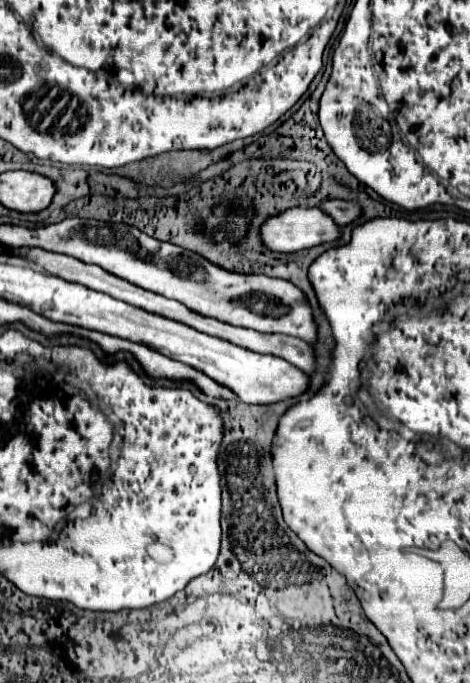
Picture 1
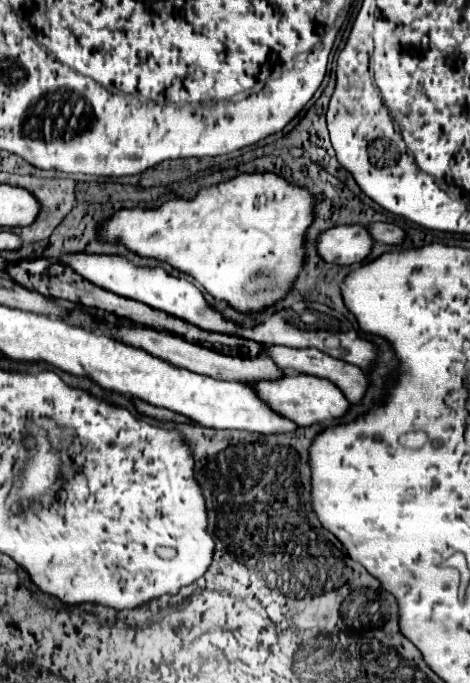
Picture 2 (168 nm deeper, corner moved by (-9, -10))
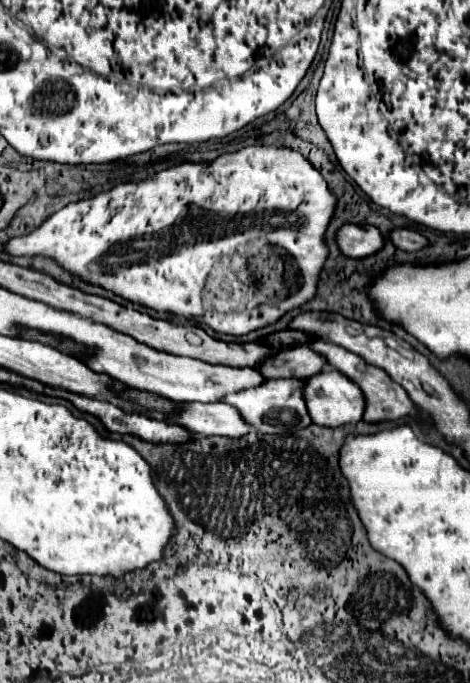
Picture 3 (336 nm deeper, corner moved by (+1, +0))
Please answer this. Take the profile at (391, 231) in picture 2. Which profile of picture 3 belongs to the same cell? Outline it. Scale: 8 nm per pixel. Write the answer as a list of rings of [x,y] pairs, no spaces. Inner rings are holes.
[[[406,228],[394,230],[390,234],[390,240],[394,242],[394,246],[398,246],[400,250],[406,250],[406,252],[418,252],[424,246],[428,246],[428,238],[426,236],[422,236],[416,230],[406,230]]]

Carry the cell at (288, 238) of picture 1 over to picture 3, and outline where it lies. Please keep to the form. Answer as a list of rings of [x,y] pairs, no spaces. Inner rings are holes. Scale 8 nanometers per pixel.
[[[344,224],[338,230],[338,246],[348,258],[366,258],[382,250],[384,236],[376,226]]]

